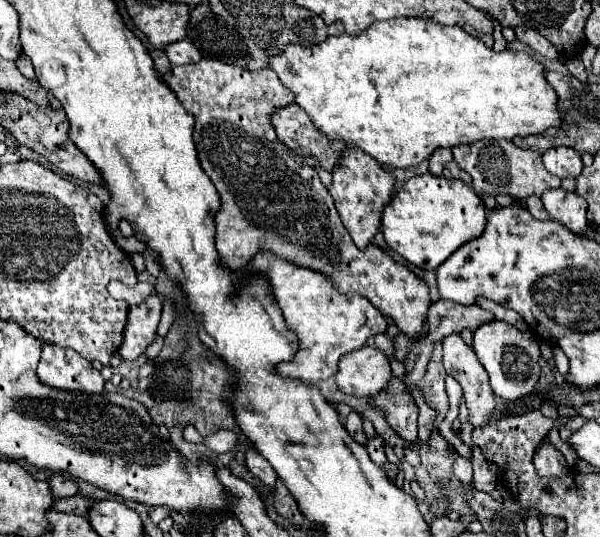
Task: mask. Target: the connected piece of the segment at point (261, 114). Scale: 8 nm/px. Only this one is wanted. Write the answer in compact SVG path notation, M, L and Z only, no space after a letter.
M202 58L196 64L172 66L164 74L164 82L172 88L180 104L196 118L194 144L198 158L204 172L210 176L222 196L222 208L216 214L216 250L220 252L222 264L226 268L240 270L258 254L258 250L268 248L294 264L324 272L340 292L358 292L366 296L384 316L394 320L402 334L412 338L424 330L426 312L432 304L428 286L404 264L394 262L376 244L368 244L366 250L358 250L352 244L348 232L342 228L338 212L332 204L332 196L320 182L318 172L306 166L298 152L286 148L278 140L270 116L276 110L290 106L294 102L294 94L280 82L274 70L264 68L250 72L214 58Z

